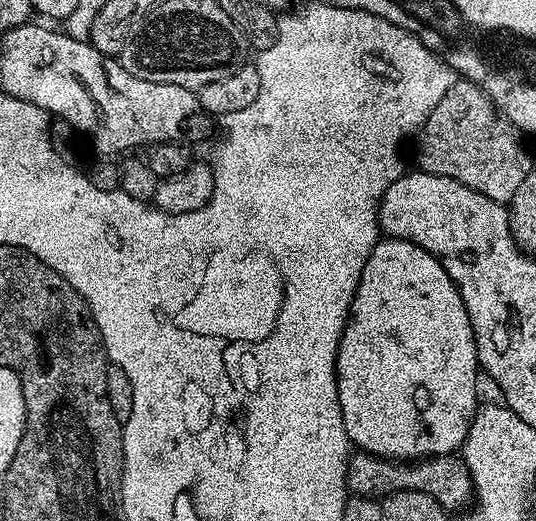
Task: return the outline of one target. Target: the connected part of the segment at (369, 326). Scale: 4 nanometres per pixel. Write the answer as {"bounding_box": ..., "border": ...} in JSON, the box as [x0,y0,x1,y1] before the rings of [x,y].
{"bounding_box":[335,238,481,461],"border":[[[384,238],[369,253],[369,261],[365,261],[365,269],[361,273],[361,281],[357,285],[357,293],[351,302],[351,313],[347,316],[347,324],[339,342],[339,356],[335,362],[335,376],[337,377],[337,393],[341,401],[341,417],[345,421],[345,433],[352,444],[355,443],[360,452],[369,455],[380,455],[382,459],[396,461],[418,461],[431,459],[434,455],[450,455],[458,452],[467,440],[471,422],[479,400],[479,375],[481,368],[477,349],[475,348],[475,334],[473,325],[469,321],[469,313],[465,309],[465,301],[461,301],[461,293],[457,285],[445,273],[445,269],[425,249],[421,249],[409,239]]]}

